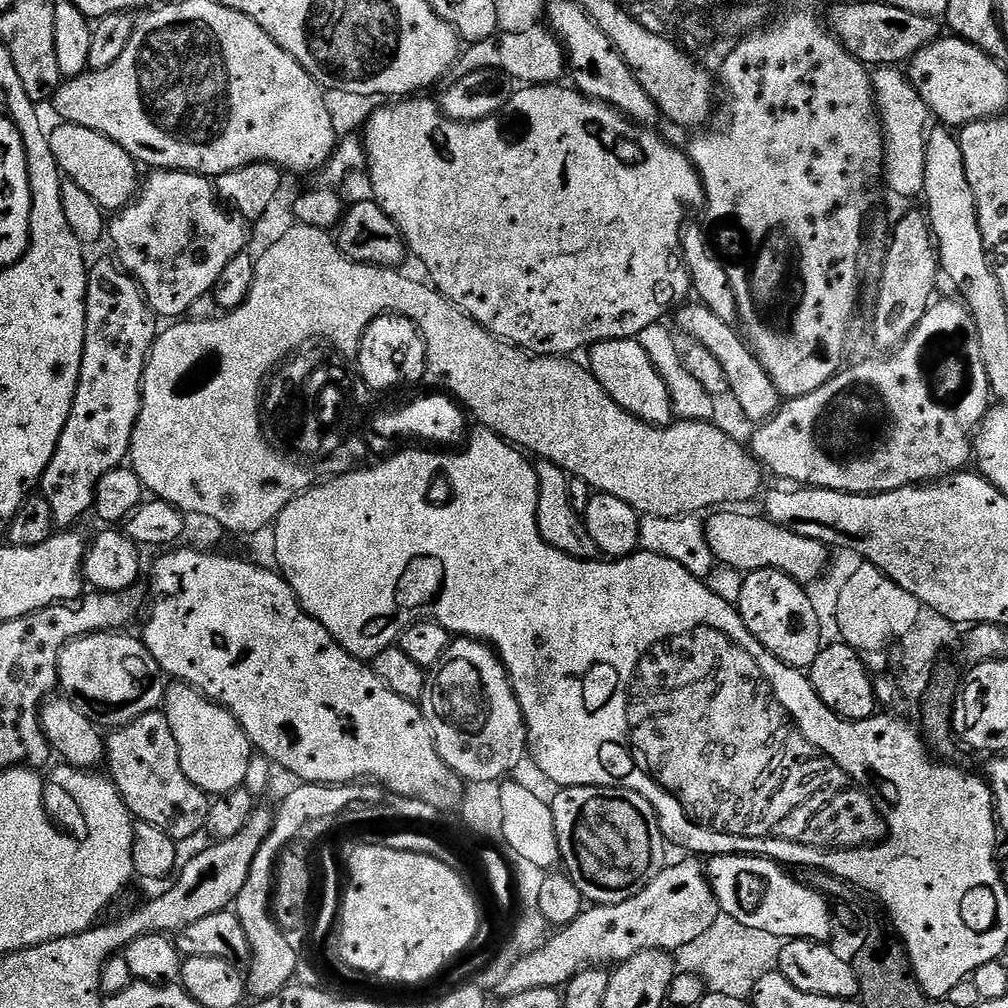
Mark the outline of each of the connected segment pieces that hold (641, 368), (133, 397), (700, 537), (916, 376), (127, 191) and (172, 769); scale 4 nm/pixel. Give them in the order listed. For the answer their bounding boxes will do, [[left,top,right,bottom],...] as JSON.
[[586,339,673,425],[38,260,158,530],[640,515,745,606],[750,300,993,496],[47,122,138,214],[106,711,209,842]]

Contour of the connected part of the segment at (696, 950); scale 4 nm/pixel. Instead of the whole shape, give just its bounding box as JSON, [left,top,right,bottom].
[674,913,784,999]

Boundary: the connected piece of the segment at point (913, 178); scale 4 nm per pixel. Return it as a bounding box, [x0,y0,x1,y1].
[871,67,930,197]

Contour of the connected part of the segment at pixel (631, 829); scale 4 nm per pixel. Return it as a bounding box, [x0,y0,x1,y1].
[550,788,665,905]

